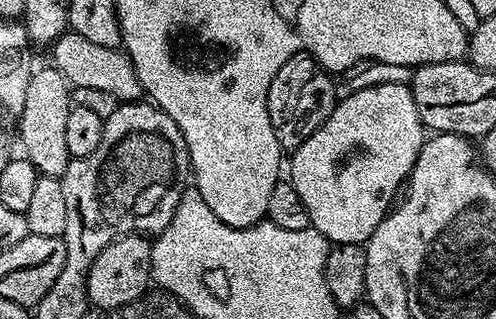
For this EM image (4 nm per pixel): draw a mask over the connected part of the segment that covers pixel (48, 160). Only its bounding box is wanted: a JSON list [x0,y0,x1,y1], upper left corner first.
[16,67,71,176]

